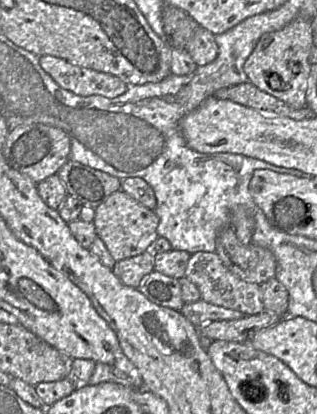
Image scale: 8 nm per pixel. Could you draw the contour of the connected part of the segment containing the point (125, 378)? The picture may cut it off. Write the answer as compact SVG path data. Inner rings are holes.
M124 353L118 355L113 364L96 362L88 384L95 385L103 382L115 382L136 390L148 390L145 389L139 370Z

